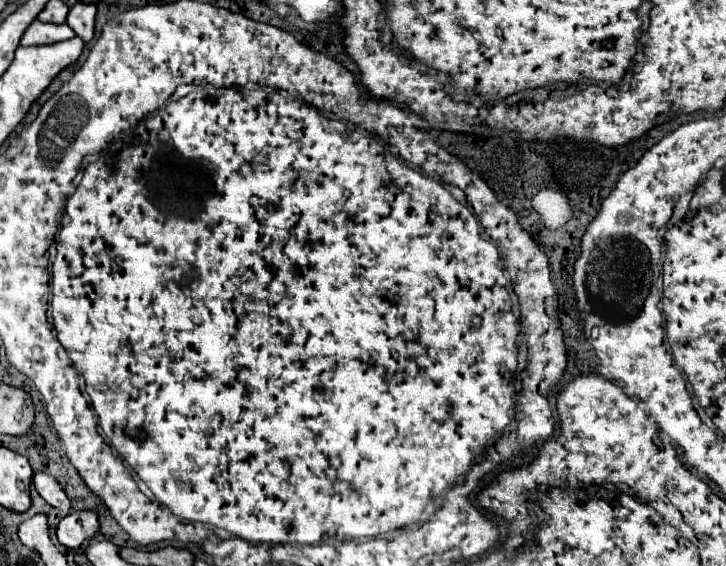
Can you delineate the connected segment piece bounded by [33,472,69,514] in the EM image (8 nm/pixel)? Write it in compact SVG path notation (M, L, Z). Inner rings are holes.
M37 472L33 476L33 484L35 484L35 490L41 494L41 498L45 498L45 502L49 502L57 510L61 510L61 514L69 512L69 498L63 492L61 484L51 474Z

